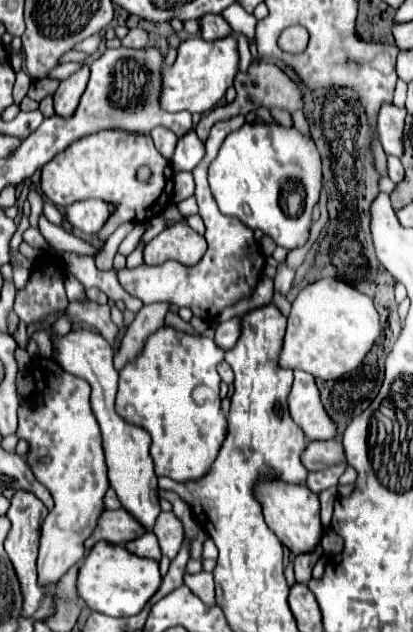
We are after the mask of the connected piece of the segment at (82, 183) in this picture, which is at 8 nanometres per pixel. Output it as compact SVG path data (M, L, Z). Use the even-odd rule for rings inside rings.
M106 129L80 137L42 167L42 191L54 205L66 207L84 199L102 199L116 205L114 215L98 233L102 241L106 241L110 233L124 221L146 221L162 213L172 197L170 179L170 161L156 151L150 135L136 135L120 129ZM142 165L146 165L152 173L146 183L134 177Z

